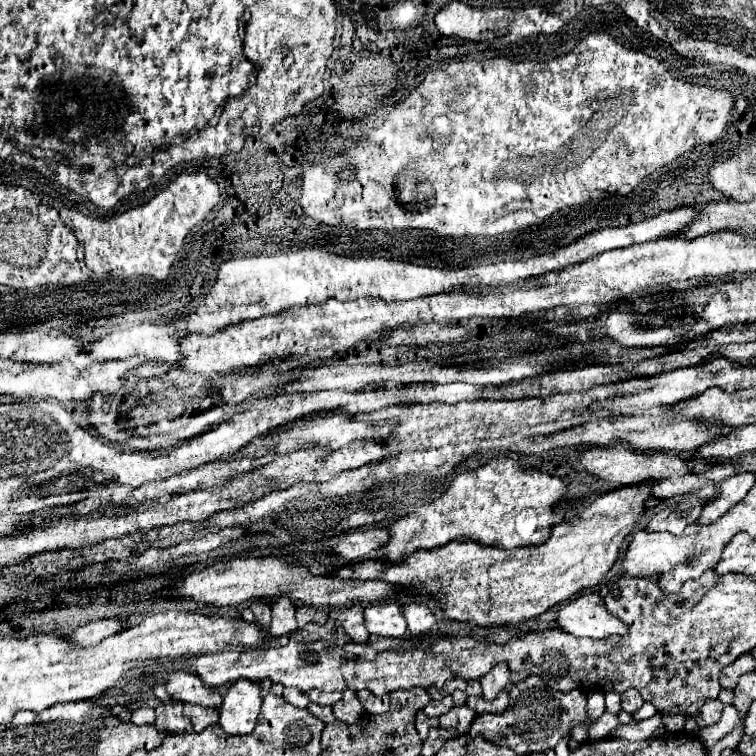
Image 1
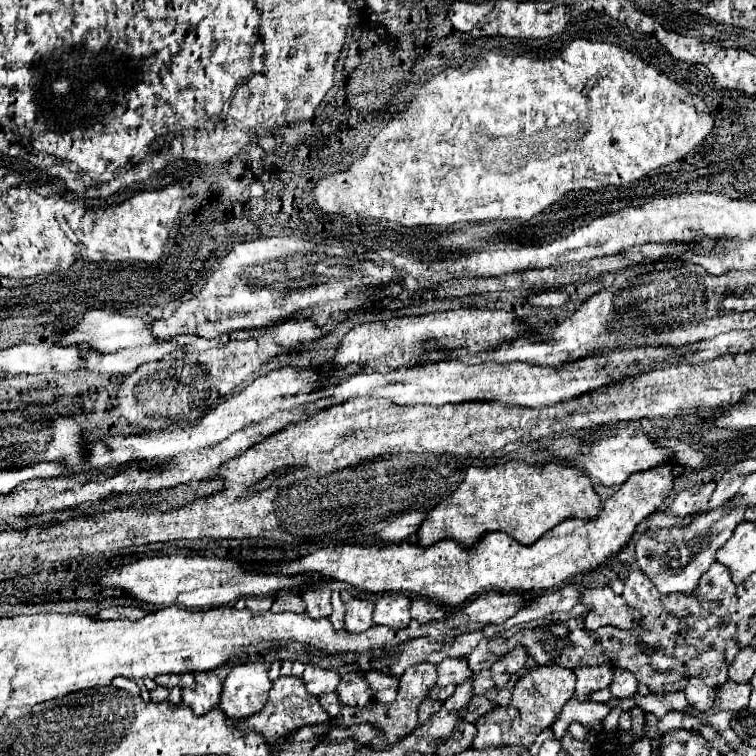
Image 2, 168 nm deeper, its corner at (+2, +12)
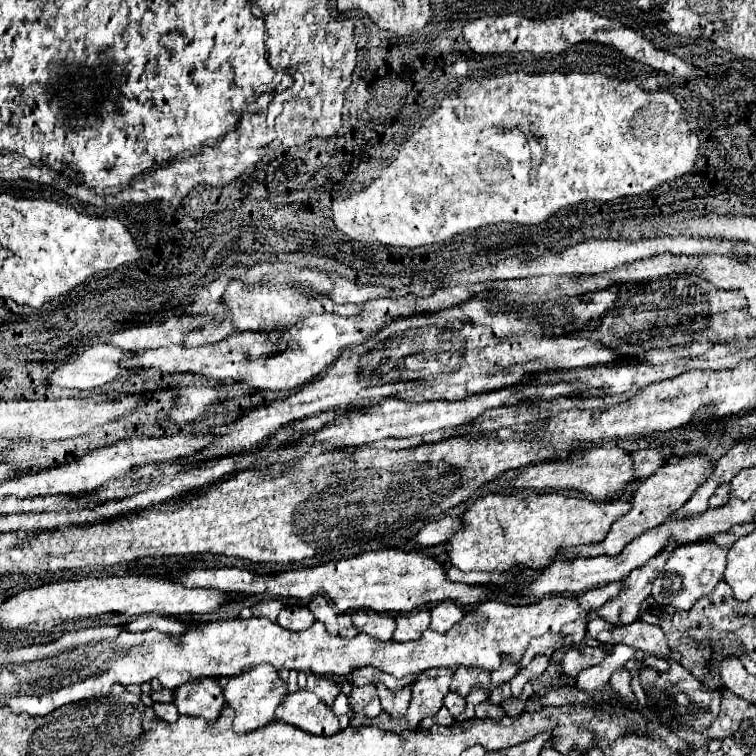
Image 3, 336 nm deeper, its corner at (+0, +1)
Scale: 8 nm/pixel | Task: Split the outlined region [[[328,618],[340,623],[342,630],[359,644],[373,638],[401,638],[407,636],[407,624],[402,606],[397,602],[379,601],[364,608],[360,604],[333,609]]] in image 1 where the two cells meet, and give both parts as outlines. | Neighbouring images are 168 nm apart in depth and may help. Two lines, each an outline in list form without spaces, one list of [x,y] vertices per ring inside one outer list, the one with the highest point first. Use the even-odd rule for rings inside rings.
[[[390,600],[371,603],[364,608],[364,624],[373,638],[407,636],[407,624],[402,614],[402,606]]]
[[[355,604],[352,606],[333,609],[328,618],[340,623],[342,630],[352,641],[359,644],[373,639],[364,624],[364,606]]]

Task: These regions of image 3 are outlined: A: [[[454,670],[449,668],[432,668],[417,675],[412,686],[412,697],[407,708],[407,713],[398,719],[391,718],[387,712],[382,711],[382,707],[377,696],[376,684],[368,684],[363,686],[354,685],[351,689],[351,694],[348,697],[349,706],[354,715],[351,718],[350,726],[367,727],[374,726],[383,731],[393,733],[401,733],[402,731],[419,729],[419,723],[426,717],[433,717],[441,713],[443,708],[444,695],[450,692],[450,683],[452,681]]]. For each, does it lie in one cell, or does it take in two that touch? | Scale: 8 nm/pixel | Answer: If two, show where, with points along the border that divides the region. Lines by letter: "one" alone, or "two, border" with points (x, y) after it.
A: two, border (382, 711), (372, 717), (355, 715)

